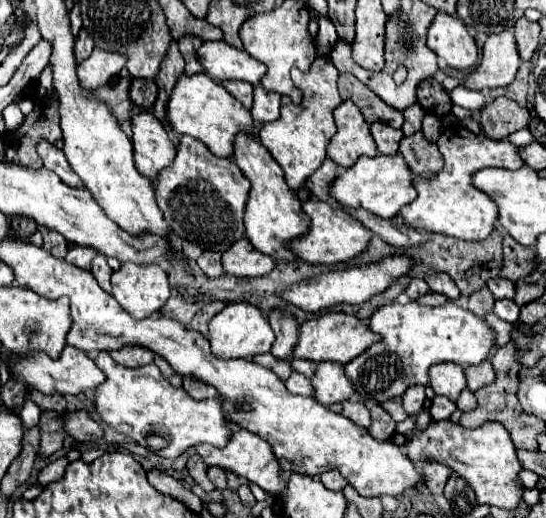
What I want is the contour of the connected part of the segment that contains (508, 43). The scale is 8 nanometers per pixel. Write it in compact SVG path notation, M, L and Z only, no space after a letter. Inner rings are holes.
M509 30L501 34L491 34L483 44L481 64L465 76L461 82L469 90L509 86L515 80L521 58L517 54L515 38Z

